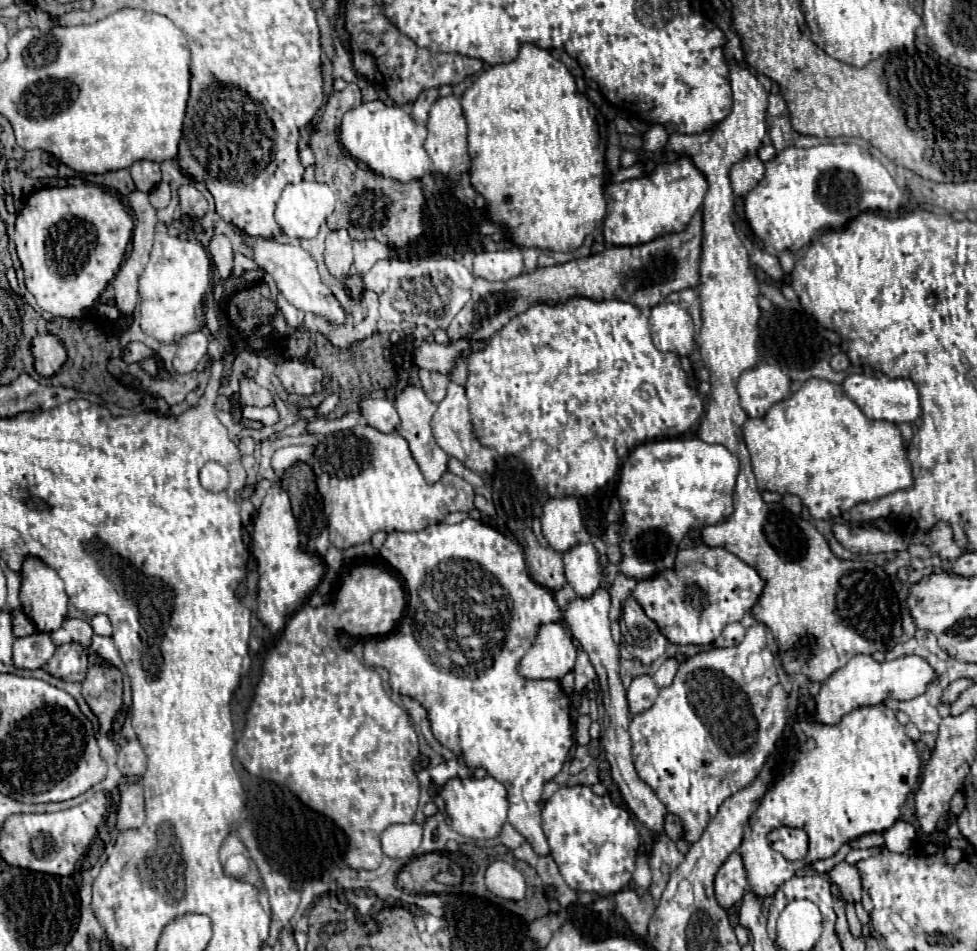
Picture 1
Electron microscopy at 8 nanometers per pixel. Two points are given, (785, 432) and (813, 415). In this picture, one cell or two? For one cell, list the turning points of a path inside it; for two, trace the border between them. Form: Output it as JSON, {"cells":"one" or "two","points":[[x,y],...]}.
{"cells":"one","points":[[804,430]]}

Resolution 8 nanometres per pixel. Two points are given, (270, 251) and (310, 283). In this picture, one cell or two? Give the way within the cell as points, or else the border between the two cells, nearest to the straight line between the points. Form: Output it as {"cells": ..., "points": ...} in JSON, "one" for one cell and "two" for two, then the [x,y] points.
{"cells":"one","points":[[295,260]]}

